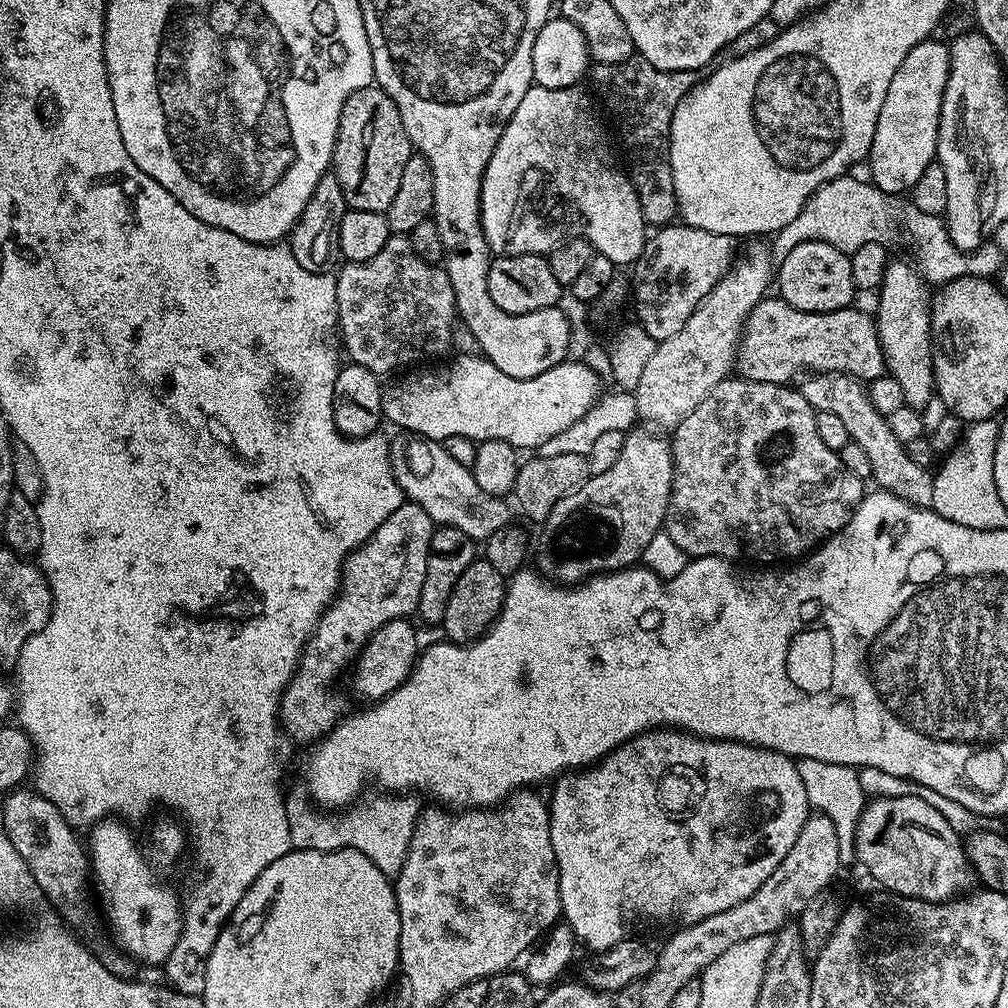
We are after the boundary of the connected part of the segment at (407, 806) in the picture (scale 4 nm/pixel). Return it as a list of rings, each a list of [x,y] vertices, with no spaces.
[[[303,787],[296,788],[292,793],[285,795],[282,800],[282,807],[286,810],[286,818],[288,819],[288,843],[293,849],[301,848],[302,850],[322,850],[323,852],[333,852],[339,848],[353,848],[362,854],[366,854],[366,858],[370,858],[370,862],[374,862],[374,866],[378,866],[378,870],[382,870],[382,874],[386,874],[389,878],[396,877],[402,870],[402,866],[406,862],[406,854],[410,846],[410,838],[414,834],[414,826],[422,811],[422,804],[419,804],[417,797],[412,794],[376,794],[380,796],[372,796],[365,804],[349,807],[339,816],[336,810],[321,810],[314,806],[307,791]]]

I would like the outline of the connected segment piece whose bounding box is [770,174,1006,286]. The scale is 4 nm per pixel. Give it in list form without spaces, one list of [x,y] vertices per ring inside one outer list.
[[[845,174],[826,182],[818,190],[814,190],[814,194],[808,199],[806,206],[802,206],[802,210],[798,210],[797,216],[771,237],[770,251],[773,261],[778,262],[782,258],[786,258],[786,254],[790,254],[790,250],[794,250],[794,246],[802,246],[802,242],[830,242],[830,246],[849,254],[858,250],[858,246],[866,246],[866,242],[878,242],[885,246],[892,246],[892,243],[899,238],[901,228],[905,238],[912,243],[912,252],[916,255],[914,266],[929,285],[943,286],[948,281],[957,280],[963,276],[992,278],[1005,268],[1006,254],[994,242],[985,242],[975,248],[973,252],[963,252],[958,246],[954,246],[943,216],[922,214],[922,210],[915,208],[907,199],[878,190],[875,184],[867,179],[864,180],[855,180],[852,174]]]

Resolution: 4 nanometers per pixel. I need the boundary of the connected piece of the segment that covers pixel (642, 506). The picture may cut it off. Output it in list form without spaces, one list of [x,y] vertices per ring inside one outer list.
[[[633,427],[624,437],[622,454],[618,454],[614,466],[597,476],[589,475],[585,484],[566,494],[566,498],[550,510],[542,522],[544,533],[540,536],[540,553],[535,564],[549,581],[561,586],[579,584],[593,576],[633,567],[643,557],[650,538],[663,529],[672,489],[672,445],[660,436],[663,435],[651,427]]]

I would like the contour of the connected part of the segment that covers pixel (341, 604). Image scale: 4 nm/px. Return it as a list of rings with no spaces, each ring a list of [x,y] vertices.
[[[405,502],[398,506],[398,510],[394,510],[394,514],[390,514],[390,518],[386,518],[386,522],[382,522],[382,526],[378,526],[378,530],[374,530],[367,542],[349,554],[340,574],[336,599],[321,614],[316,629],[312,631],[312,637],[300,656],[300,665],[296,667],[291,682],[286,686],[284,697],[280,700],[280,722],[287,735],[289,732],[294,739],[311,745],[327,736],[336,727],[345,711],[343,698],[332,689],[336,679],[343,672],[345,675],[346,669],[355,661],[360,649],[372,637],[374,630],[378,630],[378,626],[391,620],[411,617],[419,609],[422,582],[426,579],[428,565],[428,543],[433,531],[434,525],[430,514],[426,514],[422,506]]]

